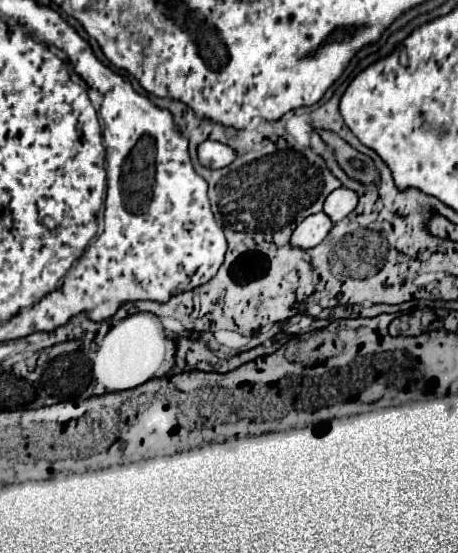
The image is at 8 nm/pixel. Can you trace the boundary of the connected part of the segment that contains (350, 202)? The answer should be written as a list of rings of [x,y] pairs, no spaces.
[[[338,188],[334,190],[326,202],[324,202],[324,214],[332,220],[332,222],[340,222],[342,218],[346,218],[358,204],[358,196],[348,190],[348,188]]]

